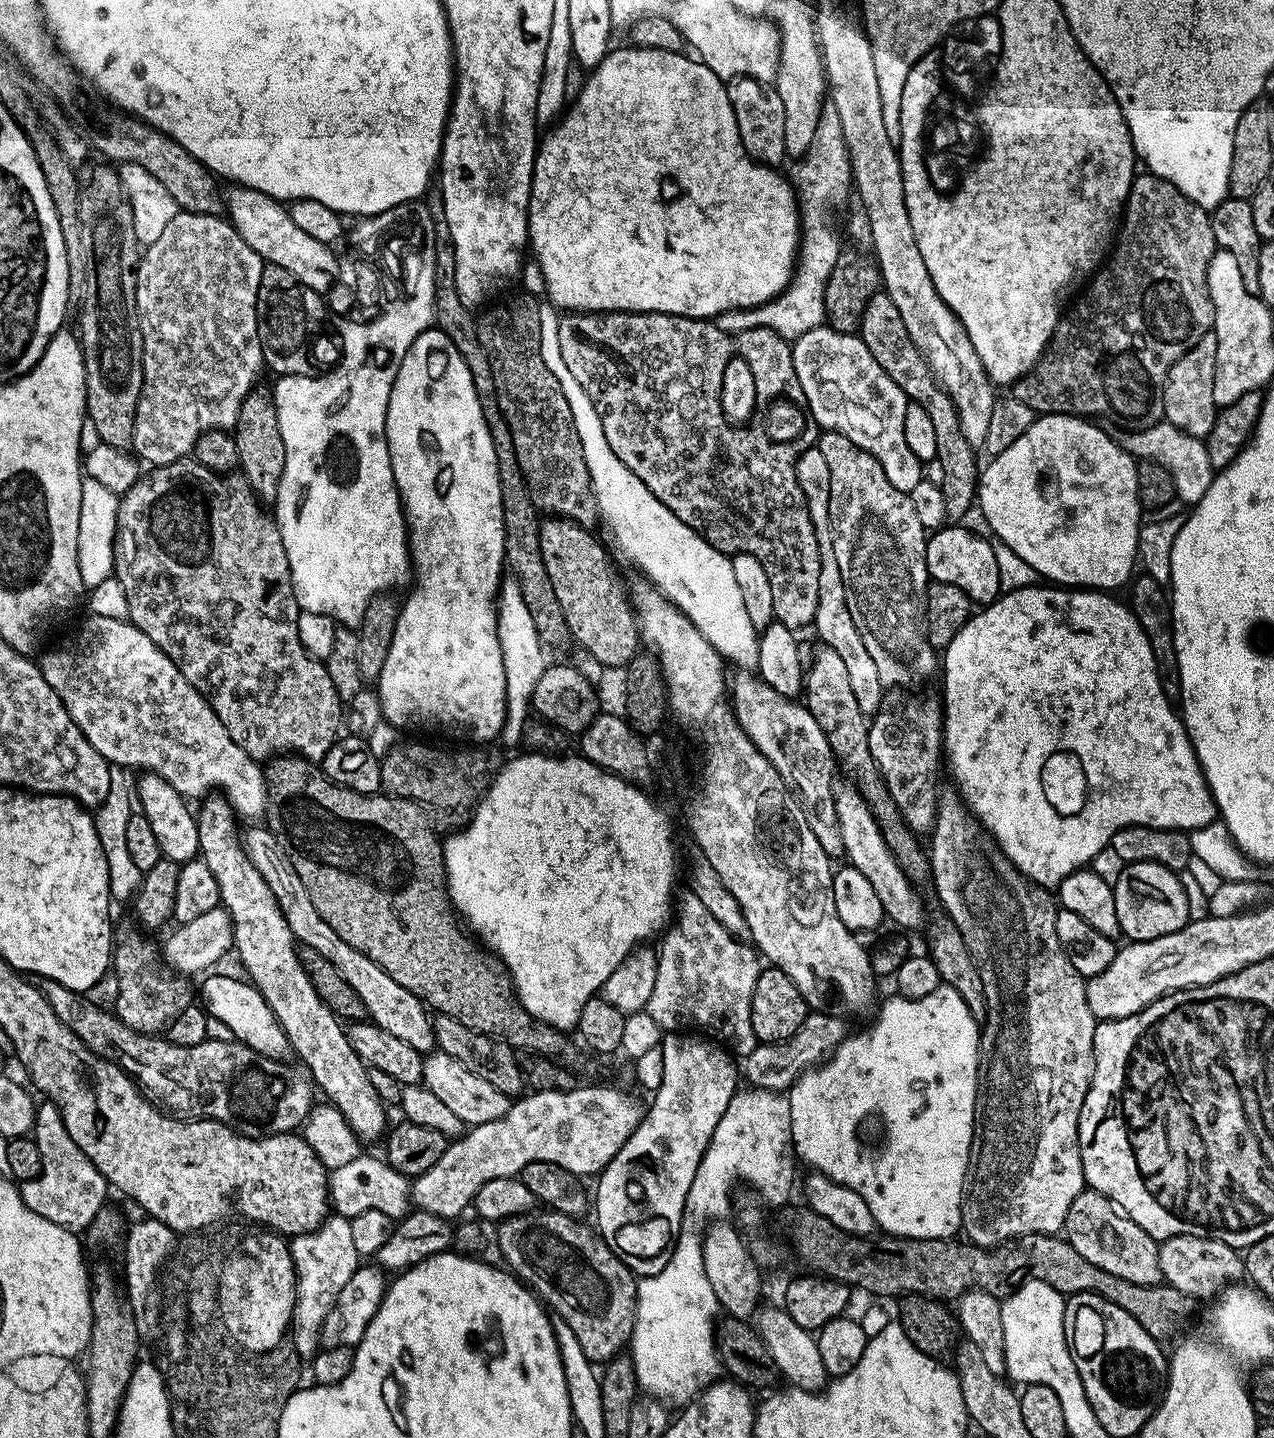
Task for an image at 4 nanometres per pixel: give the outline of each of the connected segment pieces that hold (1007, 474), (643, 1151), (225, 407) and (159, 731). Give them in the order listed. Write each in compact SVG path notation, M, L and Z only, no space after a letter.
M1053 412L1037 415L1030 430L1026 430L1026 434L1022 434L1022 438L1018 438L1018 442L1014 442L1014 446L1002 450L1002 454L991 457L987 461L989 464L983 465L978 481L978 512L980 508L989 530L993 532L991 535L999 543L1010 546L1010 550L1014 550L1014 554L1018 554L1018 558L1022 558L1022 562L1030 562L1030 566L1034 566L1037 577L1044 579L1045 576L1048 579L1045 581L1051 582L1053 585L1071 586L1076 590L1116 590L1112 588L1120 588L1124 583L1125 587L1133 579L1132 567L1137 567L1138 564L1137 548L1142 525L1142 518L1140 518L1142 509L1138 498L1137 461L1125 448L1120 447L1113 437L1111 440L1096 424L1099 423L1088 418L1081 418L1076 414Z
M687 1031L670 1032L660 1041L659 1048L662 1052L662 1076L651 1097L652 1105L649 1108L647 1105L634 1134L630 1134L622 1150L614 1154L614 1158L595 1181L595 1227L621 1260L630 1262L633 1269L644 1268L644 1276L658 1274L658 1270L670 1262L672 1251L680 1239L680 1226L684 1223L690 1182L694 1182L700 1159L706 1154L708 1143L722 1114L726 1114L726 1106L730 1106L738 1091L737 1065L736 1068L732 1065L733 1057L729 1049L715 1039L704 1034L689 1034Z
M177 210L174 218L170 218L166 225L166 231L143 249L142 259L136 266L136 313L140 319L142 330L142 366L144 377L142 378L142 394L138 398L138 410L134 418L134 438L131 451L145 465L159 466L172 464L175 460L183 460L195 449L200 436L207 432L217 430L235 429L238 410L242 410L242 402L248 393L257 387L256 379L260 371L265 371L264 351L258 334L258 318L256 317L256 303L258 302L258 282L262 282L262 270L264 259L238 234L238 230L227 219L220 216L207 216L206 214L194 214Z
M89 615L88 621L65 648L52 648L44 657L39 657L42 678L58 694L62 706L70 718L82 730L86 742L102 754L111 764L120 764L129 770L140 768L144 772L157 772L174 790L186 798L204 798L213 790L222 790L222 795L241 817L265 815L268 806L268 780L259 763L253 760L222 726L218 714L207 700L186 682L186 678L174 666L174 662L142 630L138 630L128 620L102 618Z

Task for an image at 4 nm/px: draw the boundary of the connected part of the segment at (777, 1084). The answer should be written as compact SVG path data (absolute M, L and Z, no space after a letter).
M809 1011L802 1026L788 1040L779 1040L776 1044L757 1043L756 1049L750 1055L743 1057L742 1076L754 1088L765 1088L771 1092L784 1092L791 1089L797 1078L824 1063L835 1052L837 1046L849 1035L845 1017L833 1016L831 1012Z

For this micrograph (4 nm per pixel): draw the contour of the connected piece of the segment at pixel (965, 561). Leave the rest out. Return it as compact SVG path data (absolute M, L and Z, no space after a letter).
M948 526L940 528L927 537L926 562L929 577L935 582L946 582L950 586L958 586L958 590L966 590L973 605L987 606L1001 595L998 578L998 561L994 558L991 539L983 540L976 532L964 526Z

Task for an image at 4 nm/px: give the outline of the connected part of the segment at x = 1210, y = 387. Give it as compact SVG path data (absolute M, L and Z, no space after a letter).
M1215 332L1206 333L1174 366L1170 366L1164 387L1164 420L1191 436L1207 438L1214 430L1217 407L1214 402L1214 366L1218 358Z

